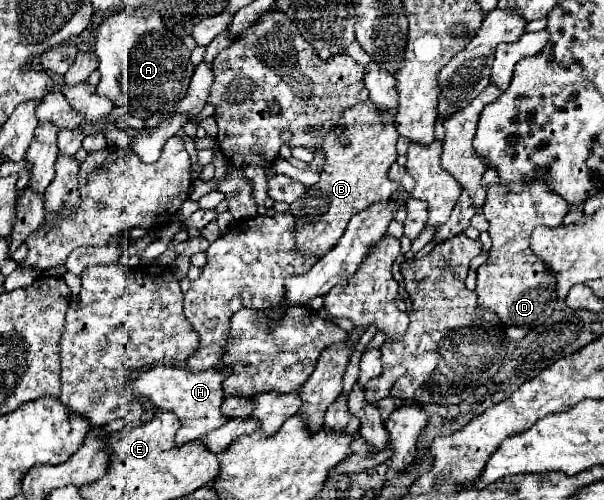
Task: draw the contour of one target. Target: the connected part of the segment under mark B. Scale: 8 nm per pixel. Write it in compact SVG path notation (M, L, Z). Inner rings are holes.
M370 100L348 108L340 116L340 124L324 134L324 154L326 164L320 180L310 186L304 198L290 204L290 214L296 218L296 246L300 254L310 258L320 258L344 234L348 218L366 210L376 202L388 202L398 190L398 184L388 178L388 168L398 158L396 142L400 134L394 128L394 112L380 114ZM342 138L348 138L344 144Z

